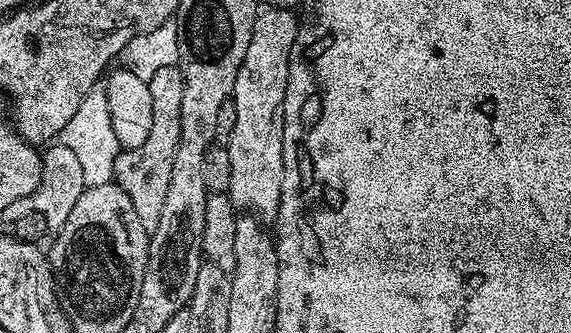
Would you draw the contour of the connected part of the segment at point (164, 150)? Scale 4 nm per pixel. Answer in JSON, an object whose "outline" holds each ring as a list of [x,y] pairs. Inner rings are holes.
{"outline":[[[170,65],[161,67],[161,71],[156,71],[153,79],[146,83],[153,101],[153,128],[141,147],[120,152],[115,161],[113,181],[125,191],[125,195],[129,195],[137,219],[141,219],[143,226],[150,231],[157,227],[157,219],[161,219],[161,207],[165,207],[165,195],[169,191],[169,174],[173,171],[173,155],[177,153],[177,139],[181,133],[183,76],[178,67]]]}

